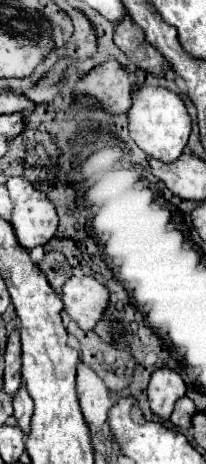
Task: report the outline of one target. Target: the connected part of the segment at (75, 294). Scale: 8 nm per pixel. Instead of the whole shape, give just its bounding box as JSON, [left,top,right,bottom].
[60,274,110,332]

